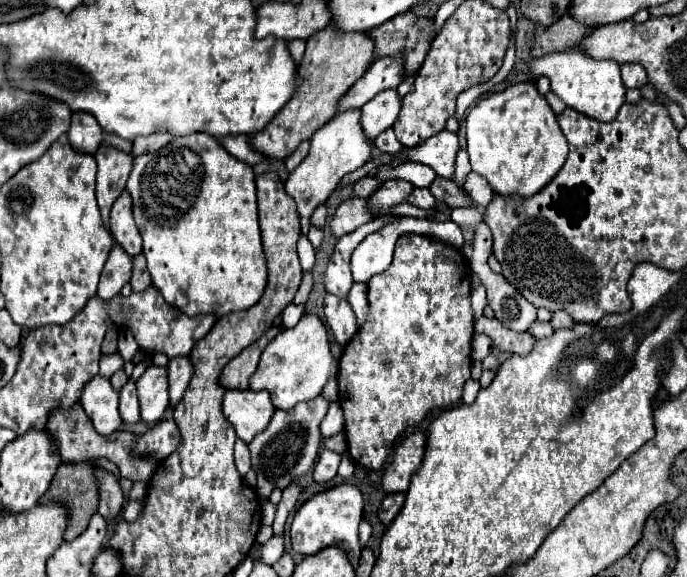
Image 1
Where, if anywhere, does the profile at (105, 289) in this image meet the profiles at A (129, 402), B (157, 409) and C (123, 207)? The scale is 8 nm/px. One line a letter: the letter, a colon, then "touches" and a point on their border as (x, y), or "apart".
A: apart
B: apart
C: touches (124, 248)

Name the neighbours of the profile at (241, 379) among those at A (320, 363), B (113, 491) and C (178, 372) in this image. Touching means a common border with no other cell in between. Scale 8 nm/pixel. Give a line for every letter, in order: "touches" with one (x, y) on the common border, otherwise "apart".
A: touches (260, 356)
B: apart
C: apart

